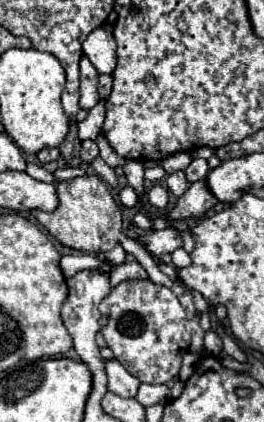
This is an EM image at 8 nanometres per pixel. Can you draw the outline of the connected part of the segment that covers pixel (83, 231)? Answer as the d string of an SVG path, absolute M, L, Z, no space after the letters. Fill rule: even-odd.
M82 176L82 178L74 178L74 180L66 180L66 182L58 182L58 198L60 204L54 212L32 212L32 216L62 244L68 246L72 250L82 250L82 252L102 252L108 254L116 242L120 242L127 254L132 254L135 259L146 270L150 280L156 284L164 284L168 286L176 298L180 300L180 304L184 306L188 318L194 318L196 308L192 302L192 296L188 294L186 288L182 288L182 284L172 282L166 274L162 274L156 266L153 258L148 251L136 240L126 236L122 230L122 212L118 208L118 204L114 202L114 198L110 196L106 184L98 178L98 176Z

